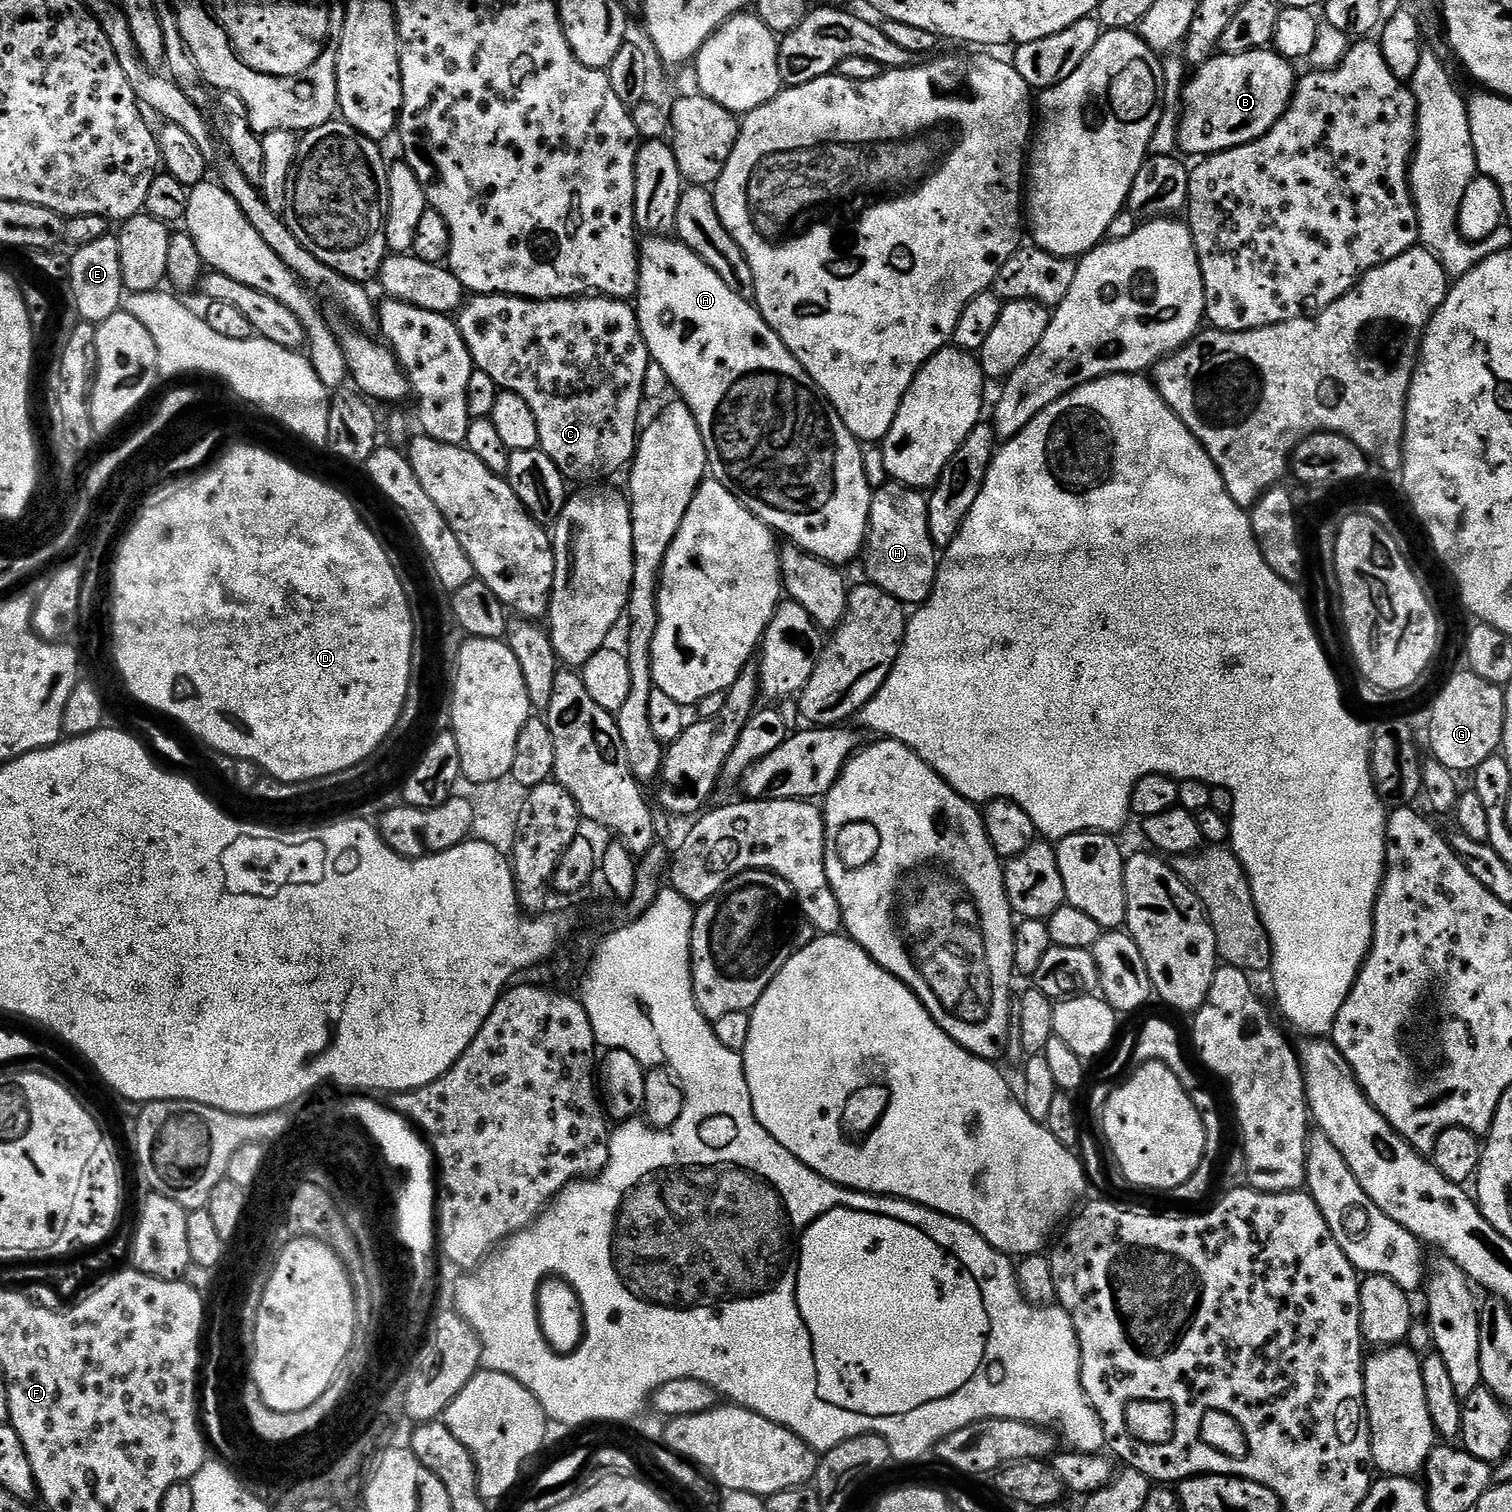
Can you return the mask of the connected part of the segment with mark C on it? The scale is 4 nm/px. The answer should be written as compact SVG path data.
M476 294L459 309L458 323L462 338L472 355L473 365L479 371L490 374L490 378L494 378L494 382L501 390L518 394L518 398L522 398L522 402L526 402L526 406L530 406L530 410L538 422L539 448L547 454L550 462L554 462L554 466L558 466L558 470L564 475L565 480L569 482L577 480L580 486L588 486L593 482L607 481L604 480L607 476L612 476L615 472L620 471L623 473L631 465L632 458L636 455L638 429L641 427L640 403L645 403L646 400L644 383L650 357L646 342L642 338L642 330L636 317L635 307L628 300L613 300L611 296L599 294L589 294L570 300L525 300L523 296Z

